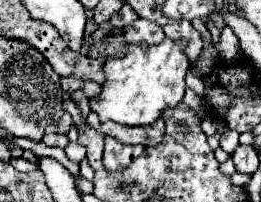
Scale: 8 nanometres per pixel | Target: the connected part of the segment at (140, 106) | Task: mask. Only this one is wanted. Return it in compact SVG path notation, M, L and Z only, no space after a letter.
M166 37L158 45L128 45L126 55L108 57L104 63L106 85L102 85L102 93L90 101L92 111L98 113L100 121L116 121L122 125L154 123L164 107L174 107L184 97L184 77L190 69L184 49L186 41L170 41L170 37Z

